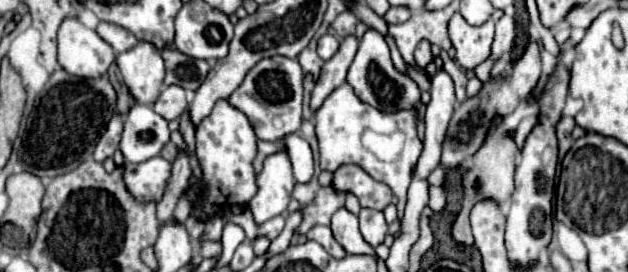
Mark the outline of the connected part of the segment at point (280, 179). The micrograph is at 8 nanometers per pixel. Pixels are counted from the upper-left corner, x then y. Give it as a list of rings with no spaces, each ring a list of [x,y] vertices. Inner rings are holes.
[[[281,147],[265,157],[263,169],[257,175],[257,193],[249,201],[255,221],[263,223],[275,215],[285,213],[289,207],[293,187],[295,179],[291,161],[287,151]]]

